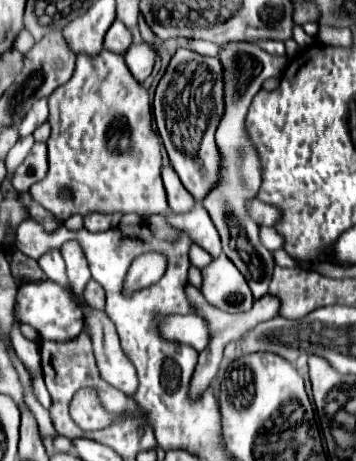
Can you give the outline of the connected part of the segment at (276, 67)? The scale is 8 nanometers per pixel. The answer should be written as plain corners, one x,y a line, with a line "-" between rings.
230,43
228,47
222,49
220,61
224,65
226,113
224,113
222,123
218,127
216,141
218,141
218,147
222,149
222,155
224,155
224,171
222,171
224,177
222,177
222,185
218,189
210,191
208,197
202,201
202,205
210,213
214,225
222,237
224,253
238,267
238,271
246,277
254,297
260,297
260,295
266,295
266,291
268,291
268,281
270,281
270,275
274,269
274,259
272,259
272,253
260,245
258,225
246,213
246,201
254,199
254,195
260,187
260,161
258,161
254,145
246,137
244,119
246,119
250,101
260,91
264,79
278,77
284,71
288,59
270,55
254,43

